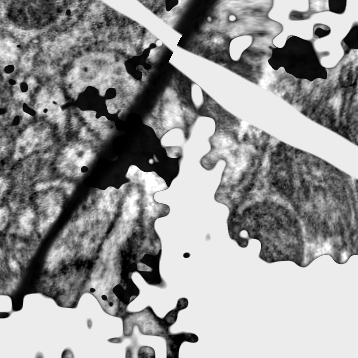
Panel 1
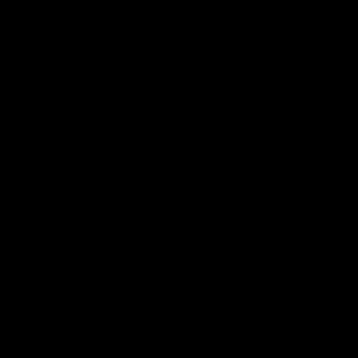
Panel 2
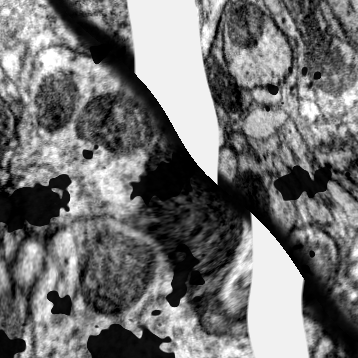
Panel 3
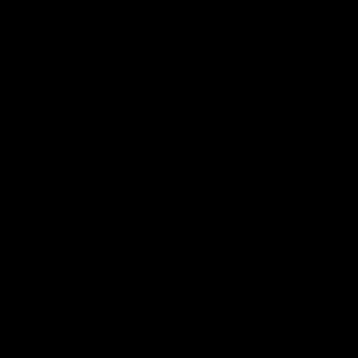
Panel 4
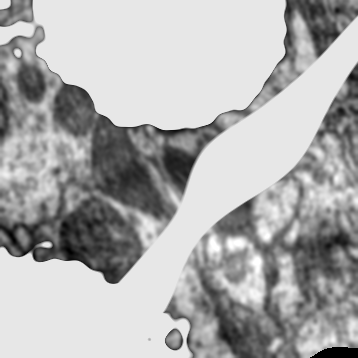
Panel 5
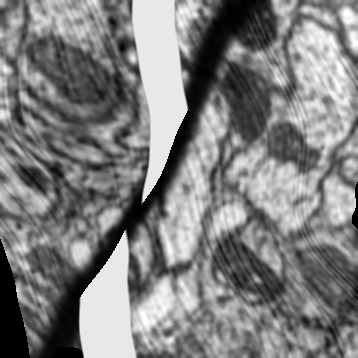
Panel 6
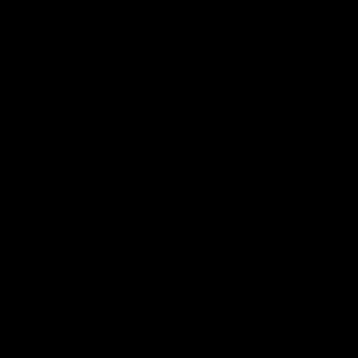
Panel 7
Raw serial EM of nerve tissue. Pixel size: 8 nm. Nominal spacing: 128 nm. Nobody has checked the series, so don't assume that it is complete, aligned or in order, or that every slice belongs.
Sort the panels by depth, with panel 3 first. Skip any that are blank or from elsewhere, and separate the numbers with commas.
3, 5, 6, 1

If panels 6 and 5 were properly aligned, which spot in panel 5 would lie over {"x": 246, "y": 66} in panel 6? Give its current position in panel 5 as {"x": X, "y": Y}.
{"x": 102, "y": 183}

